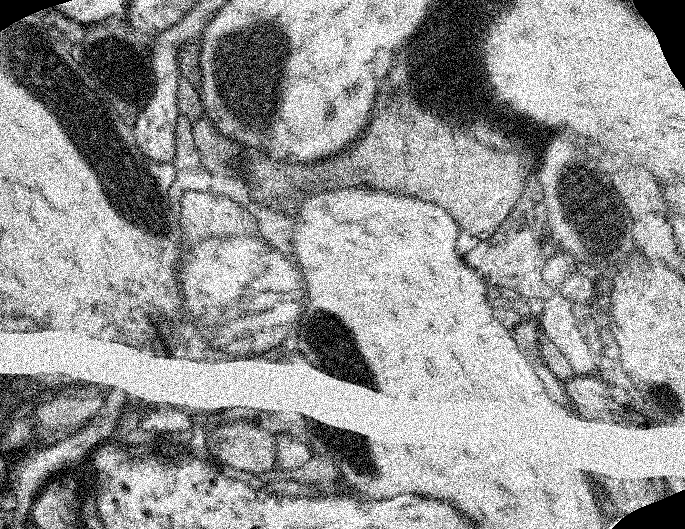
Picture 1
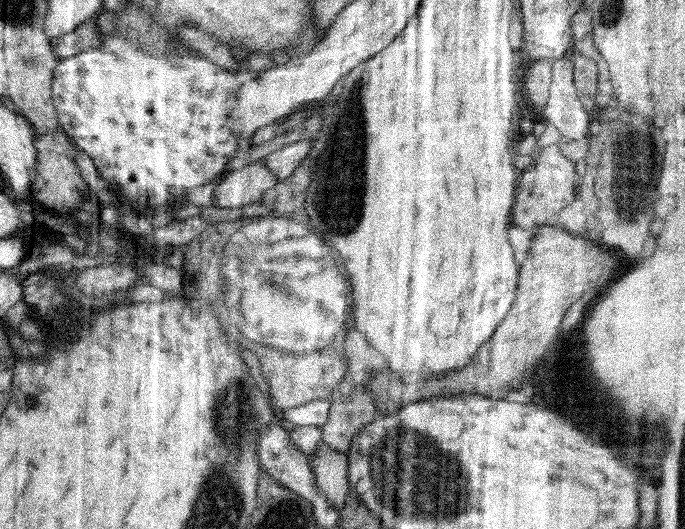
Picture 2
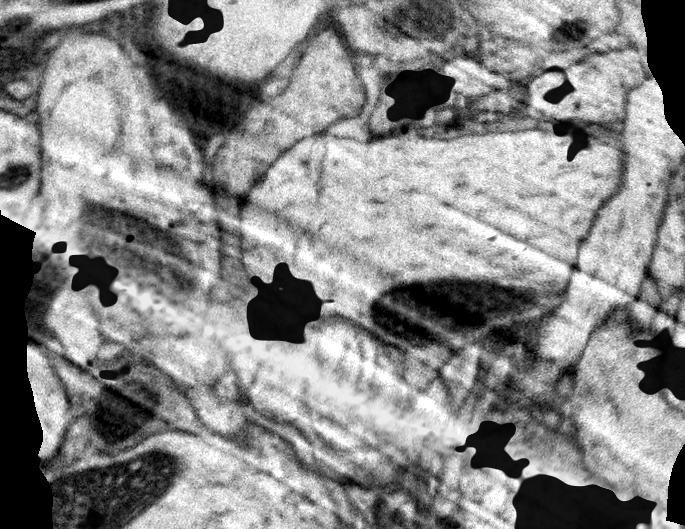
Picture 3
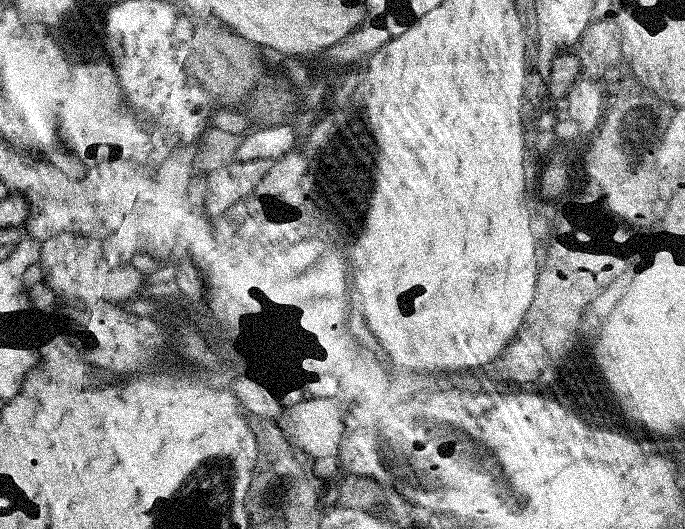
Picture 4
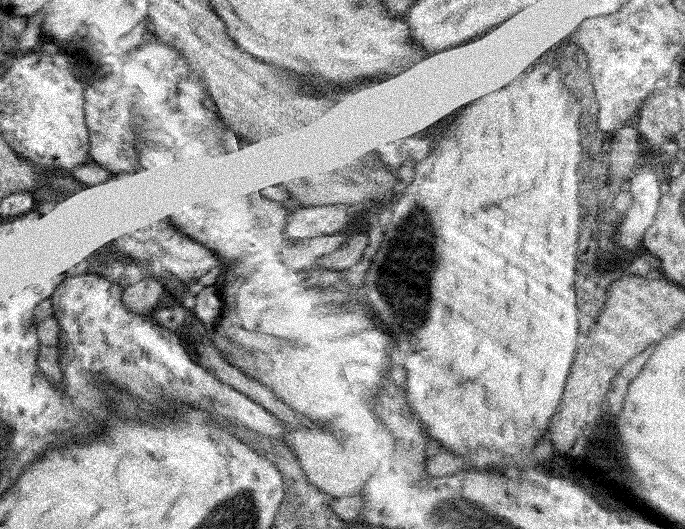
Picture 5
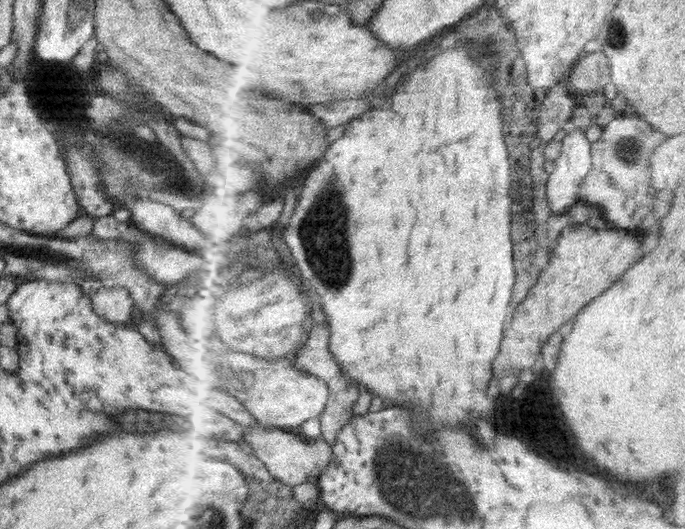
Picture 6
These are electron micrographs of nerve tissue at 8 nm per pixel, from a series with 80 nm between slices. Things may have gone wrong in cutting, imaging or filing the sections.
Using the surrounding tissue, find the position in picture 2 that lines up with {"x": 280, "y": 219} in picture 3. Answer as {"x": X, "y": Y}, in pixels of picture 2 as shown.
{"x": 444, "y": 342}

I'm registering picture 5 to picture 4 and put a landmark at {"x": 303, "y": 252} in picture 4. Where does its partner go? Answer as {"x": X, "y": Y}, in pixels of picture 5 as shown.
{"x": 354, "y": 321}

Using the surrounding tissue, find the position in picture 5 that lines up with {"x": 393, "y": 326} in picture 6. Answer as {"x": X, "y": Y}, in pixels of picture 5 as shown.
{"x": 464, "y": 388}

